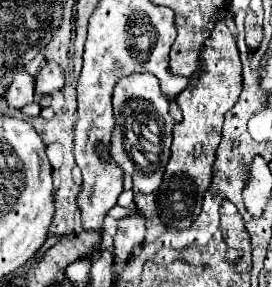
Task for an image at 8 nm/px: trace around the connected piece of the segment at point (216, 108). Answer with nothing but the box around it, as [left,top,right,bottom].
[156,22,242,224]

